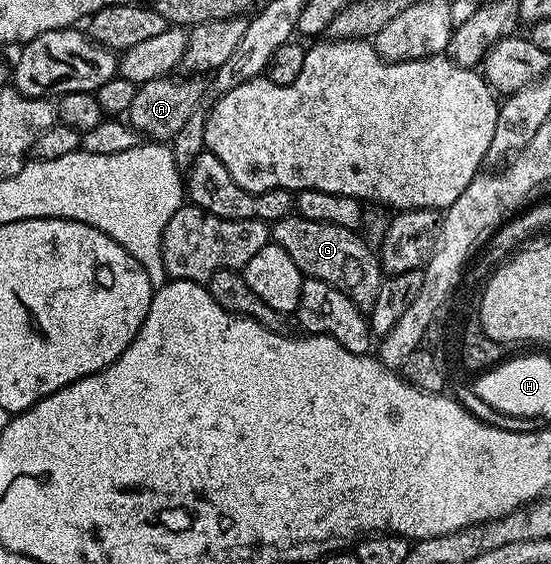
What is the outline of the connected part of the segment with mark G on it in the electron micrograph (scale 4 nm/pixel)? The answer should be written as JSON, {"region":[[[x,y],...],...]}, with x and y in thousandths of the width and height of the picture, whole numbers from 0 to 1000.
{"region":[[[543,379],[515,383],[490,404],[495,431],[510,434],[557,495],[592,500],[624,521],[659,553],[670,553],[691,512],[697,480],[688,456],[646,418],[641,406],[570,394]]]}

